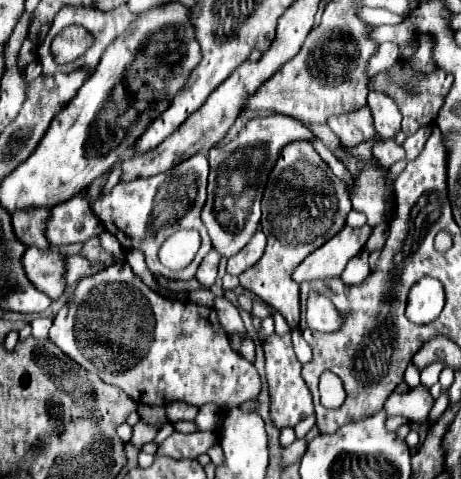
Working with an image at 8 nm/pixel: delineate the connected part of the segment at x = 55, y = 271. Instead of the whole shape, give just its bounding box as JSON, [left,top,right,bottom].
[23,246,67,300]

